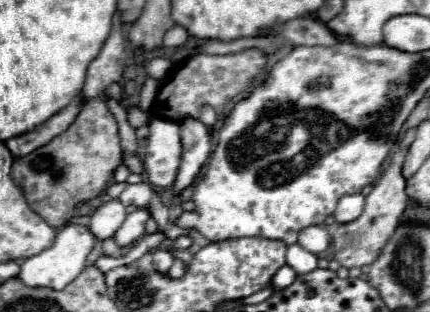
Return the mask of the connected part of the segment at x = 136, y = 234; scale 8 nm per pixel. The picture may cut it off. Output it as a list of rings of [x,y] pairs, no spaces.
[[[137,209],[137,211],[129,213],[125,223],[119,227],[119,231],[113,237],[115,243],[119,247],[129,247],[129,245],[137,243],[145,235],[145,221],[147,219],[149,219],[149,211],[145,211],[145,209]]]

